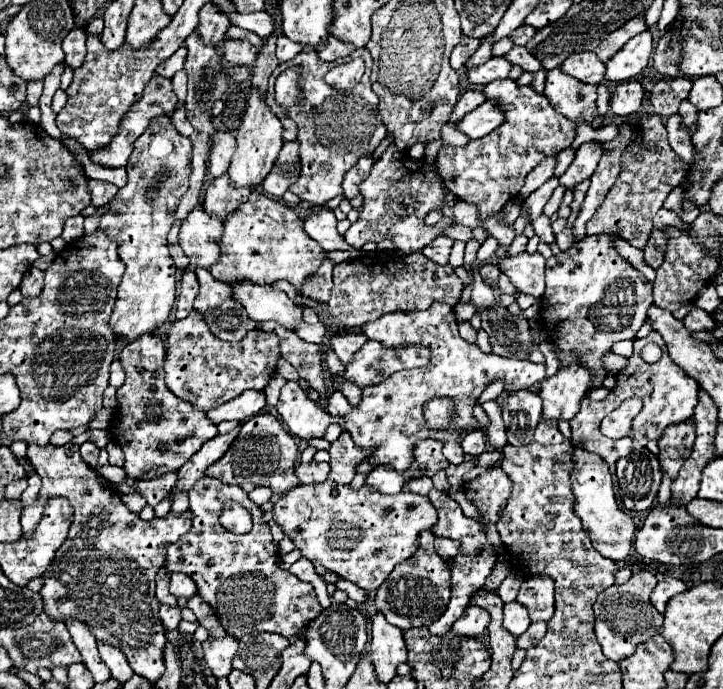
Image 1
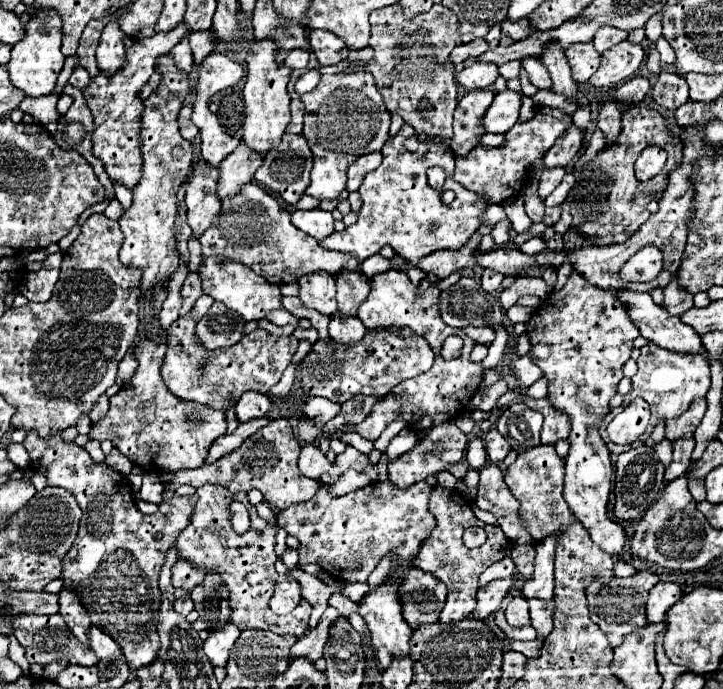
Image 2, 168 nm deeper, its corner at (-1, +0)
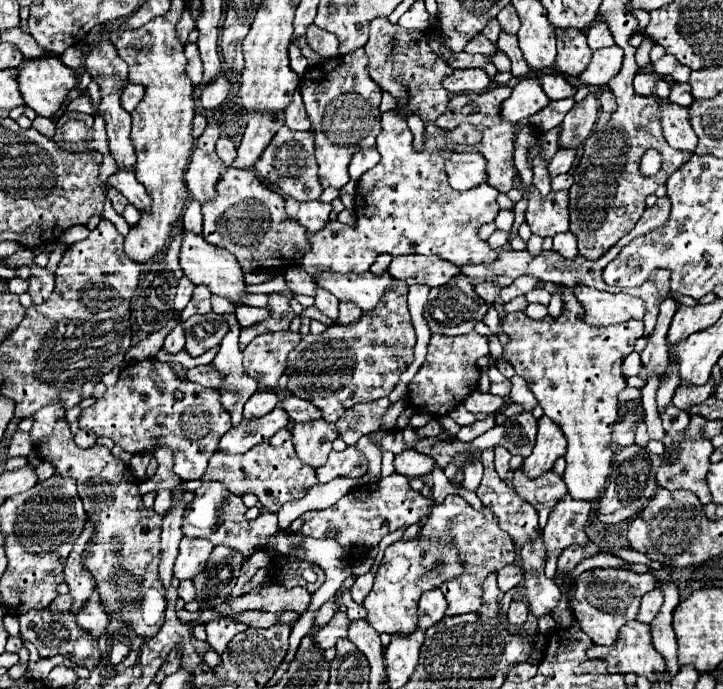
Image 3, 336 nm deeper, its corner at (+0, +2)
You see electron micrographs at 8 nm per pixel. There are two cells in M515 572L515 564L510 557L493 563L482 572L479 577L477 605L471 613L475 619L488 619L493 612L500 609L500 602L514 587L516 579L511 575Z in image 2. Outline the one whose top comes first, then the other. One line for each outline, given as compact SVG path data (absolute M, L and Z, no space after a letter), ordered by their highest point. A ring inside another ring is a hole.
M506 557L504 560L493 563L493 565L490 565L488 569L485 569L484 572L482 572L479 577L479 586L484 587L484 585L490 581L505 579L515 572L514 561L512 561L512 558Z
M508 576L505 579L490 581L484 587L480 587L477 593L477 605L471 615L475 619L485 620L500 609L500 602L505 595L510 594L514 587L515 577Z

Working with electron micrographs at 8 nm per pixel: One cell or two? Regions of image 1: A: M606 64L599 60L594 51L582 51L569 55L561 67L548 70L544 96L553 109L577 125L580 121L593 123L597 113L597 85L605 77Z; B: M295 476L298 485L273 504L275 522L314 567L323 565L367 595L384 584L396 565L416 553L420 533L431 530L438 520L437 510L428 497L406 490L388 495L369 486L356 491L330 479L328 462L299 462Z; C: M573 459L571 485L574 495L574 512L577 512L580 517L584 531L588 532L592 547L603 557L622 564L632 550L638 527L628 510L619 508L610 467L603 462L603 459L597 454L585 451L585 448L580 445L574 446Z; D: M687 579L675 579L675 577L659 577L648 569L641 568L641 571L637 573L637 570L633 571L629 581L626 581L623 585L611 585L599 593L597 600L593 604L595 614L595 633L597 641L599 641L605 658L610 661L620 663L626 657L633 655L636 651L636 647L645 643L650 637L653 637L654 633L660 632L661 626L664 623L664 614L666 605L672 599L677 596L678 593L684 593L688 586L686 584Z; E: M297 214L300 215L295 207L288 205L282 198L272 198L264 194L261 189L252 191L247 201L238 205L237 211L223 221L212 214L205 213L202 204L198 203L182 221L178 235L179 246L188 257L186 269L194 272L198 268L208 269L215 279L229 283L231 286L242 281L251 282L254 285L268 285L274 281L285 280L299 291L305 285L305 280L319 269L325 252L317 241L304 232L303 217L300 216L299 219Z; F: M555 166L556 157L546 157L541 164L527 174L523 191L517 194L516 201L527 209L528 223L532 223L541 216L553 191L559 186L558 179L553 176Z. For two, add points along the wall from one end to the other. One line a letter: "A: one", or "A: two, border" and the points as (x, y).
A: two, border (560, 68), (566, 74), (585, 83), (596, 85)
B: two, border (328, 476), (324, 481), (315, 484), (298, 484)
C: one
D: two, border (659, 577), (650, 592), (649, 600), (663, 614)
E: two, border (223, 221), (221, 236), (218, 239), (220, 254), (210, 269)
F: two, border (553, 177), (551, 176), (530, 192), (522, 200), (522, 203)

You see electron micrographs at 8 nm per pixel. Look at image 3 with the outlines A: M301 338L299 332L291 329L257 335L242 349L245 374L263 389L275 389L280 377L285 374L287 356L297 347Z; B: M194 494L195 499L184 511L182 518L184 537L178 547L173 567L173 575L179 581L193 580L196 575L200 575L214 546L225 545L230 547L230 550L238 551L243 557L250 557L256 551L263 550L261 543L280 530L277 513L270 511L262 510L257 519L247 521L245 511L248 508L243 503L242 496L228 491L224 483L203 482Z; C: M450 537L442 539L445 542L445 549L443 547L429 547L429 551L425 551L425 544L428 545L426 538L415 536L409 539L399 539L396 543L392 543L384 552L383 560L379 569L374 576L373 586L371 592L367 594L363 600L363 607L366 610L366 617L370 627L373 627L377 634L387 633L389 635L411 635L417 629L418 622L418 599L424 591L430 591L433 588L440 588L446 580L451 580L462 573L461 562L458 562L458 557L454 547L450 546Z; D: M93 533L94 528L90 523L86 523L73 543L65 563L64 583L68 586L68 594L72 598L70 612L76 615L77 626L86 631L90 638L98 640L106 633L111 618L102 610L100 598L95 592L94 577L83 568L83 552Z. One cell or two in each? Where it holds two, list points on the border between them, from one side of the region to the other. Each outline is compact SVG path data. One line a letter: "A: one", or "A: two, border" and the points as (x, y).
A: one
B: two, border (184, 537), (206, 538), (213, 546)
C: one
D: two, border (94, 592), (88, 597), (87, 602), (76, 616)

